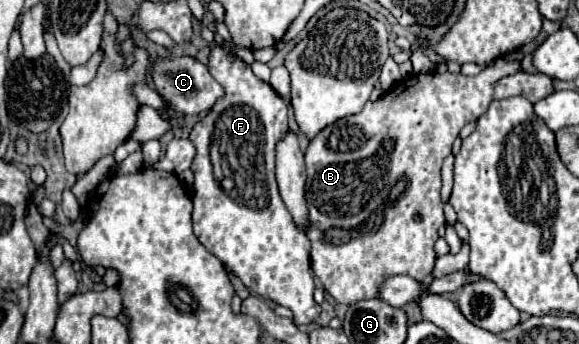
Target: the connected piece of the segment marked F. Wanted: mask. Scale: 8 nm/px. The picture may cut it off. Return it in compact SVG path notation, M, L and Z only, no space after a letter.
M213 45L209 57L209 73L223 85L225 97L215 103L215 107L201 119L189 139L197 149L193 159L195 175L195 199L193 199L193 231L197 239L213 253L223 265L235 273L249 291L271 299L293 311L295 325L315 323L321 313L321 305L315 303L313 291L313 271L309 261L309 239L305 233L293 225L293 217L281 201L277 181L275 181L275 143L287 133L287 105L271 89L271 85L257 79L251 67L241 59L227 59L229 45Z

